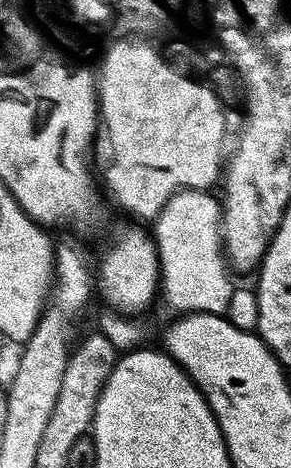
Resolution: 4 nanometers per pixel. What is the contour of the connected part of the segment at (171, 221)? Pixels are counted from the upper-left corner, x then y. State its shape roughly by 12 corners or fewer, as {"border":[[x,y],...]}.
{"border":[[182,191],[154,220],[161,299],[226,316],[224,204]]}

